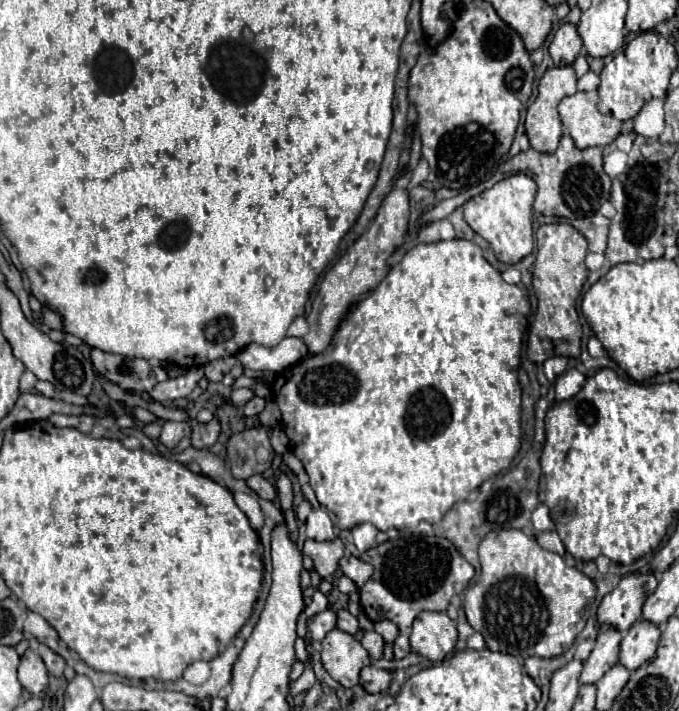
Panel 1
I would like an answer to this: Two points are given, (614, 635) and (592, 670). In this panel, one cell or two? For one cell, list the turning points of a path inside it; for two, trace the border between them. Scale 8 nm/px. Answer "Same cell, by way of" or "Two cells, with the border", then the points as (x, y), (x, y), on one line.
Same cell, by way of (606, 654)

